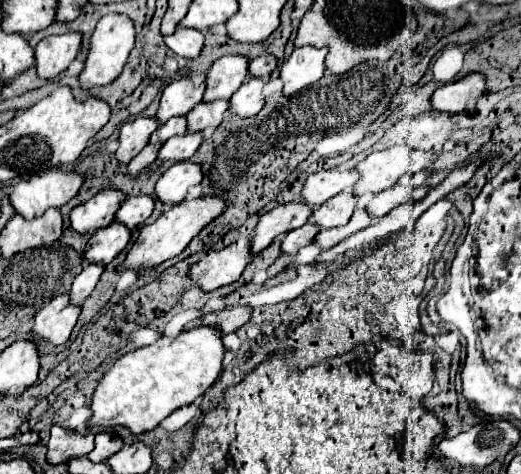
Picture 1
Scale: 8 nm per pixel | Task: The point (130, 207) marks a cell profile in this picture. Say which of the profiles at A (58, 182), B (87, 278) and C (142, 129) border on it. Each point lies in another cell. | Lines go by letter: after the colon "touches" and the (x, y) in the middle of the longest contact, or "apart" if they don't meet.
A: apart
B: apart
C: apart

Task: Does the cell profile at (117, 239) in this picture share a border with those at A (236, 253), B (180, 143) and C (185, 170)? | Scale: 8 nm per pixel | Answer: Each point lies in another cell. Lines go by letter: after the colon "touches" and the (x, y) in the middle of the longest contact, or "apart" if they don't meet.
A: apart
B: apart
C: apart

